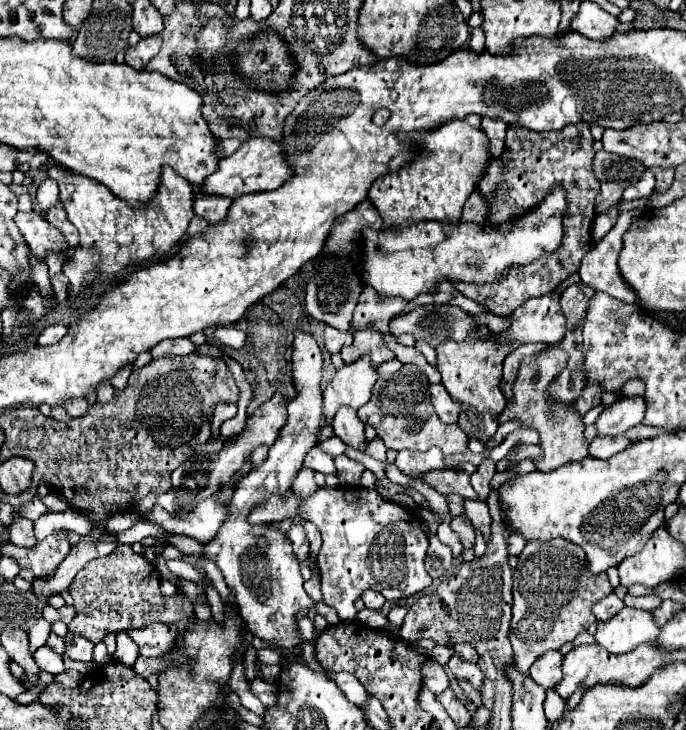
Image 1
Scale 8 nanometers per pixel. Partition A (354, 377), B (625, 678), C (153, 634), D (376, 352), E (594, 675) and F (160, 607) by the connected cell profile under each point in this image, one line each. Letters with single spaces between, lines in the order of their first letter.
A
B E
C
D
F

